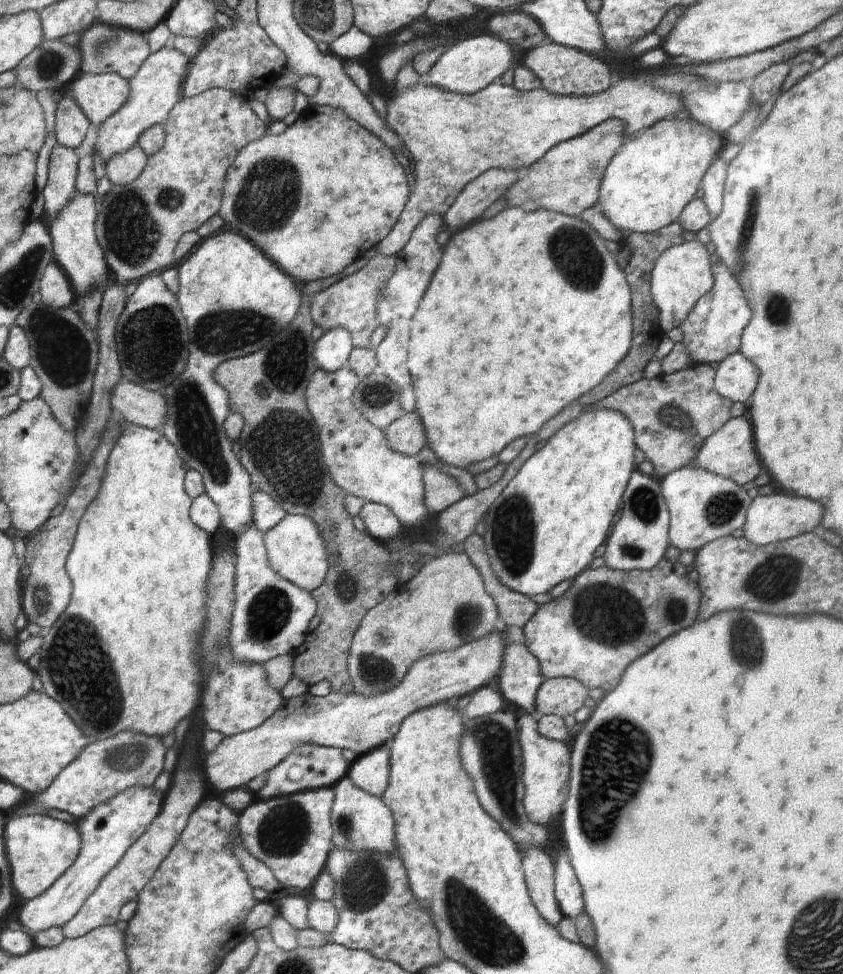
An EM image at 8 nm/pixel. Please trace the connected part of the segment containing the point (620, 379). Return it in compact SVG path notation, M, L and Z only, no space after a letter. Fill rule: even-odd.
M678 221L670 223L668 226L662 227L659 231L651 233L637 233L630 231L620 231L624 245L632 248L632 256L628 262L625 277L631 290L631 305L633 312L633 337L631 345L626 356L606 375L596 387L591 391L585 392L577 401L586 408L596 405L599 400L606 398L620 387L635 383L643 377L646 364L652 358L654 352L658 348L660 341L665 335L663 328L659 323L659 312L652 300L651 295L651 277L653 267L659 256L670 247L681 245L685 240L682 237L683 228Z

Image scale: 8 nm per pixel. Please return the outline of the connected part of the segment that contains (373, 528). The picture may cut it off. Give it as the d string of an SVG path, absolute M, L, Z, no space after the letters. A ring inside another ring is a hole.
M366 501L359 517L365 524L365 530L376 540L384 543L400 537L402 525L396 515L382 503Z

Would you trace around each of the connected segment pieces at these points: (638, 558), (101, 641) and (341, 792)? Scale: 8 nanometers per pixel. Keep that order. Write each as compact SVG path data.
M636 467L629 478L621 500L622 514L605 540L606 567L619 571L650 571L665 556L669 539L669 512L661 491L661 480L653 474L642 474Z
M120 418L122 431L107 460L106 470L96 496L86 507L81 516L74 537L72 550L66 559L66 572L72 583L71 599L66 610L58 620L44 632L43 643L38 650L39 669L43 692L59 701L63 708L68 708L68 716L76 720L76 724L91 740L108 739L119 732L134 731L146 736L161 738L174 730L174 726L188 716L198 702L198 690L201 690L199 676L199 636L206 626L207 584L212 572L212 548L210 538L204 529L196 525L190 517L191 504L194 502L188 492L184 492L184 464L175 445L163 435L161 430L152 430L126 422Z
M348 776L339 780L332 788L335 794L331 808L331 839L334 848L396 854L393 814L382 798L358 788Z

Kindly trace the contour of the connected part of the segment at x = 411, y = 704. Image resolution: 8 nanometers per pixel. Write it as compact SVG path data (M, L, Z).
M499 624L498 629L492 631L483 639L462 645L453 651L430 653L418 659L408 669L404 678L392 690L377 693L371 697L363 697L352 692L348 695L336 692L328 696L317 697L308 692L299 697L282 699L280 708L271 714L260 726L225 738L219 748L210 751L206 757L207 775L210 784L220 792L235 791L246 787L252 778L264 774L278 766L291 750L304 743L314 743L322 746L336 747L342 750L354 750L358 756L369 753L380 747L386 740L392 740L398 732L401 722L413 712L421 708L448 701L454 702L454 696L465 696L480 687L487 685L494 676L499 677L500 667L503 667L503 654L507 645L507 628Z

